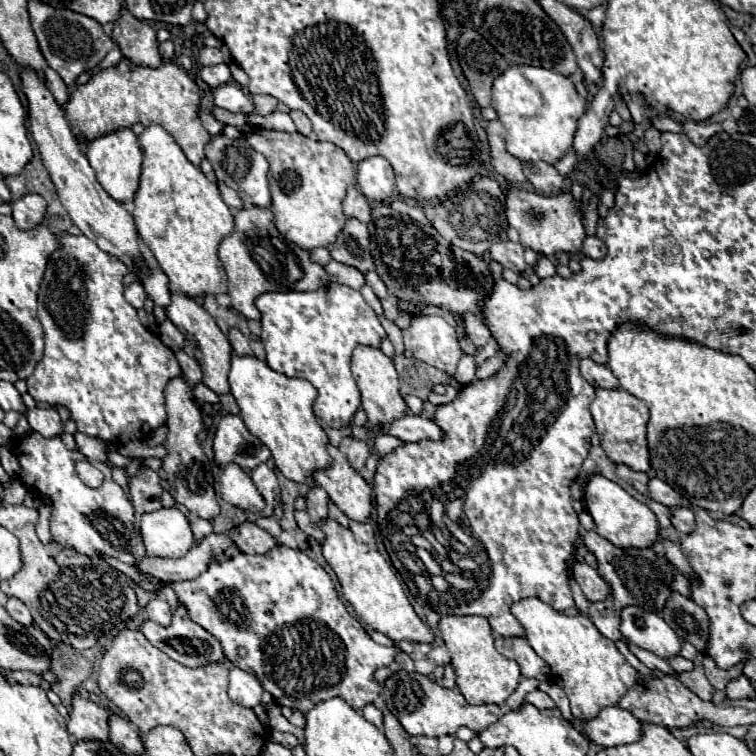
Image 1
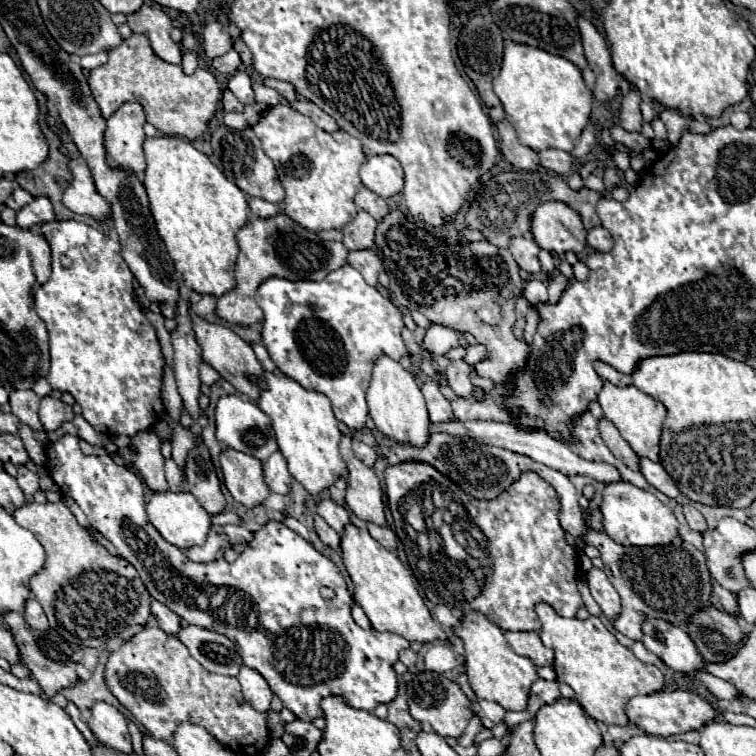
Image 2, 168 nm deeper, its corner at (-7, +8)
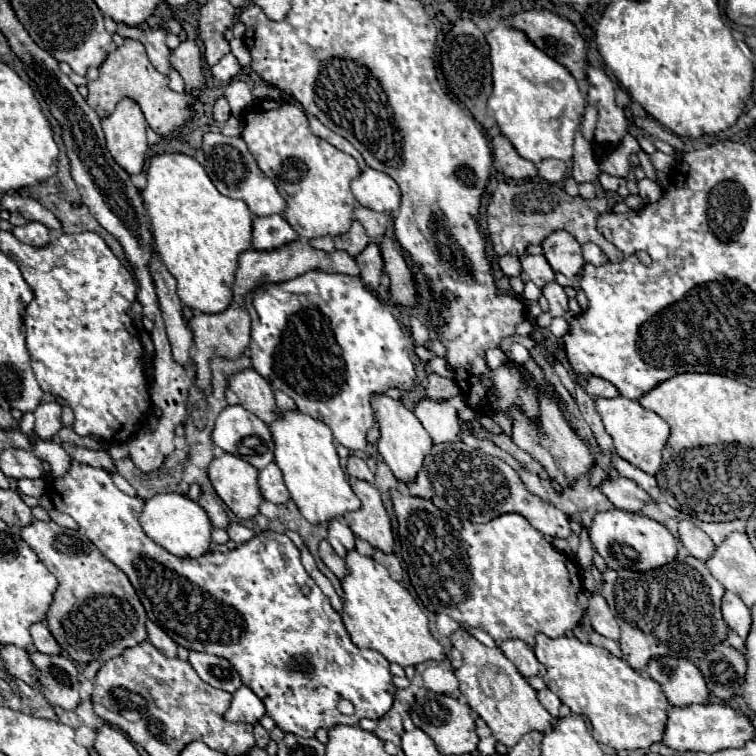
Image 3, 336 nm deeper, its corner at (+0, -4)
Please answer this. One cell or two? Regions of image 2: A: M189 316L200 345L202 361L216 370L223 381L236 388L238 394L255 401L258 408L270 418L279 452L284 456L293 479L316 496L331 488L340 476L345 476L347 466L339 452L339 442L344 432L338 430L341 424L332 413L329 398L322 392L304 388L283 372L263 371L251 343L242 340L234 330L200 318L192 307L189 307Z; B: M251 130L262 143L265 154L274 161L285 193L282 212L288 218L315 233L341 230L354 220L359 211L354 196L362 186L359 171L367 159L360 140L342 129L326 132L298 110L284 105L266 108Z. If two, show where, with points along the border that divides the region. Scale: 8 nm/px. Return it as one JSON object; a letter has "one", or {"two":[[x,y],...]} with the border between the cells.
{"A":{"two":[[263,371],[255,375],[252,374],[249,377],[261,384],[255,401]]},"B":"one"}

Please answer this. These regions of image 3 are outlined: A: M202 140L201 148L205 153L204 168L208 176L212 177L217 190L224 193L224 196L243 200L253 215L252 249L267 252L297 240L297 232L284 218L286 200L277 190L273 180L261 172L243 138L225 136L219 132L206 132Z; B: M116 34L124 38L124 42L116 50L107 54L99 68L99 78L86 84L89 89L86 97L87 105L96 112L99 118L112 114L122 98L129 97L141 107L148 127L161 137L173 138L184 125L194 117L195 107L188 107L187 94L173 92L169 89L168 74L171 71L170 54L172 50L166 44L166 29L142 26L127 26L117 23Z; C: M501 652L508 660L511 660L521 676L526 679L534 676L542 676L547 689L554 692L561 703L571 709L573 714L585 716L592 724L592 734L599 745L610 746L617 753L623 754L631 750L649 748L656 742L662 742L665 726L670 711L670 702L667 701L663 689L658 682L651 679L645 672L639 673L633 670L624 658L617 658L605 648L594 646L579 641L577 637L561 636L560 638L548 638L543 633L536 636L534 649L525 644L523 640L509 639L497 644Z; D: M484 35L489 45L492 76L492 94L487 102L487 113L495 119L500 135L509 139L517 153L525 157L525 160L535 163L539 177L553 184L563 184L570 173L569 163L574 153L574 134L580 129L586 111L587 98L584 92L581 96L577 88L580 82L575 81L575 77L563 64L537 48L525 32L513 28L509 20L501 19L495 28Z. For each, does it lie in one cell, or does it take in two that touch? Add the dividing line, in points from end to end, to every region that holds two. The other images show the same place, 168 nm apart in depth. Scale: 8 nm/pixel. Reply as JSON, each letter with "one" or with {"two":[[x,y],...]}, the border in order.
{"A":{"two":[[283,215],[281,213],[272,213],[270,215],[253,216]]},"B":{"two":[[124,39],[126,37],[136,39],[144,47],[150,63],[167,76]]},"C":{"two":[[534,649],[533,652],[536,659],[544,667],[543,675]]},"D":{"two":[[568,163],[555,157],[546,157],[536,165]]}}

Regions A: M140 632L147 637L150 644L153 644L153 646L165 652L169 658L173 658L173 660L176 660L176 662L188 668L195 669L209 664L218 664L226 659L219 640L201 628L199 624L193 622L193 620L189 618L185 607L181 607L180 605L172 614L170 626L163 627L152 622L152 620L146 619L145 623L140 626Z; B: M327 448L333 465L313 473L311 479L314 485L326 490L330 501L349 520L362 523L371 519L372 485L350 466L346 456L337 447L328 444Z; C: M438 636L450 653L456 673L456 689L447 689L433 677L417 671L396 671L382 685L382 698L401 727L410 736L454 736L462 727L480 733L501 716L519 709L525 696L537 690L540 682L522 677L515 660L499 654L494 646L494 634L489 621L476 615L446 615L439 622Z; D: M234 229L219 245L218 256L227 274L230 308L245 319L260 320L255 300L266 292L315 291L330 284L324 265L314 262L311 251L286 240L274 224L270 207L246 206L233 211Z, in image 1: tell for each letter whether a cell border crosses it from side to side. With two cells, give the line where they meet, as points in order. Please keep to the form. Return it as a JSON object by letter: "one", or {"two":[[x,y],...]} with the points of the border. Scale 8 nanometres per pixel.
{"A":"one","B":"one","C":{"two":[[522,677],[516,688],[500,704],[472,704],[457,688]]},"D":"one"}

